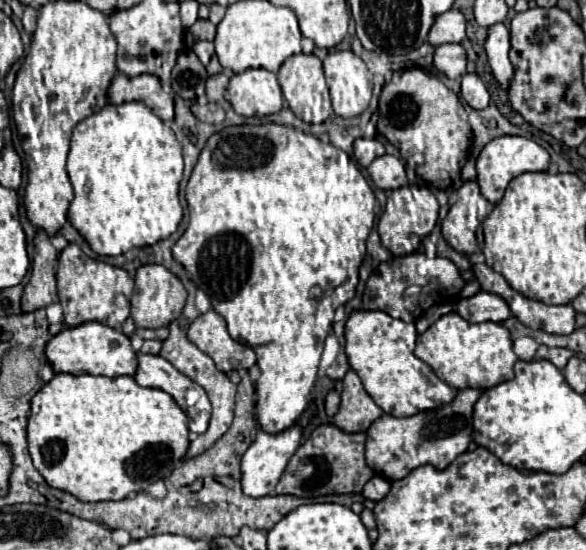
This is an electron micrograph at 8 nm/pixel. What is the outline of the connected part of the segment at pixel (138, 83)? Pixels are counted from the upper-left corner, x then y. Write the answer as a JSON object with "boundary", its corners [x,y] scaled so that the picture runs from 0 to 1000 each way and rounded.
{"boundary":[[[200,135],[186,156],[186,185],[210,189],[210,185],[244,185],[254,193],[278,222],[295,218],[295,175],[282,171],[268,138],[241,135],[220,142],[213,135]]]}

